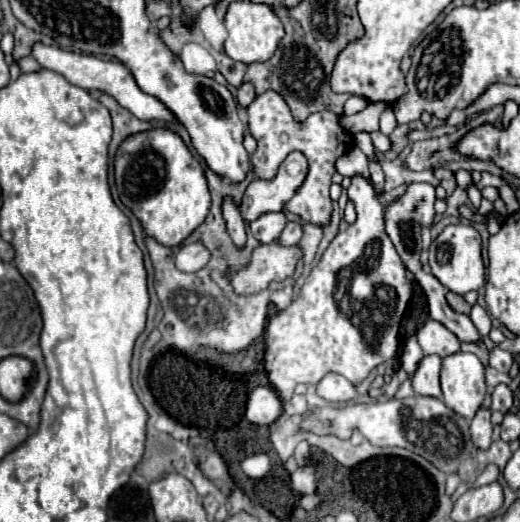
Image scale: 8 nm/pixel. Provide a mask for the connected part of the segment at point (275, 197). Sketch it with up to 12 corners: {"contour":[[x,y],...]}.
{"contour":[[292,151],[270,181],[254,179],[238,205],[252,223],[282,205],[306,179],[306,157]]}

